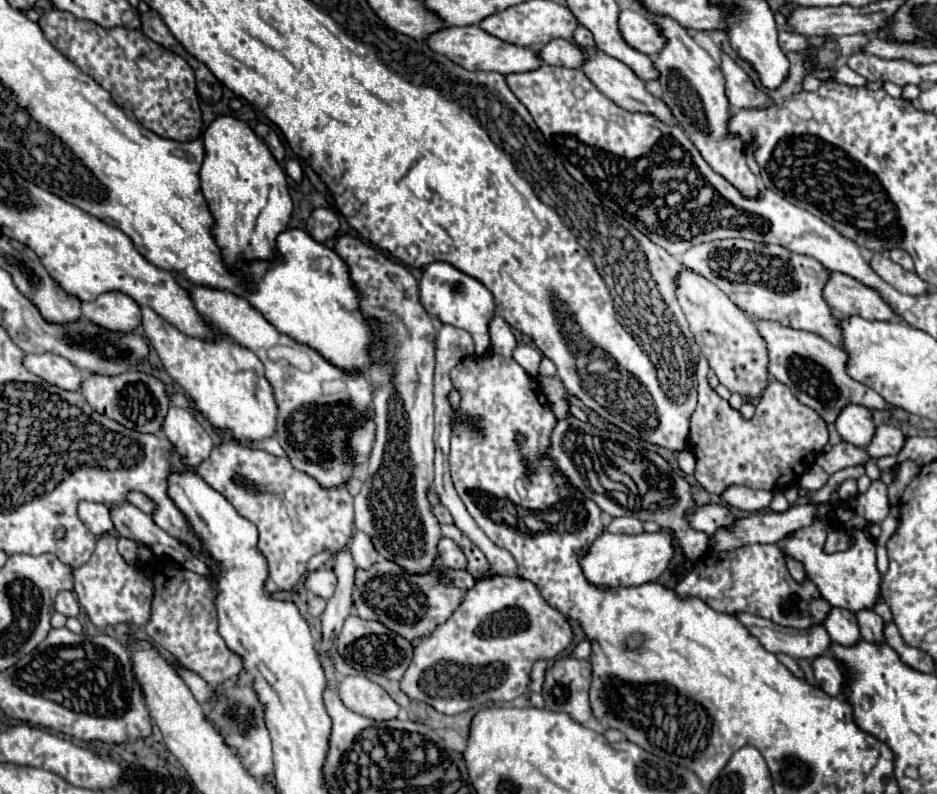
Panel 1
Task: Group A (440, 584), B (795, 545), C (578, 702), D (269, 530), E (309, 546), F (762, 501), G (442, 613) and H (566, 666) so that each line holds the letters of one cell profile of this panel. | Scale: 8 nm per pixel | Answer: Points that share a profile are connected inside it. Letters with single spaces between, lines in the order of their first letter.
A G
B
C H
D E
F

